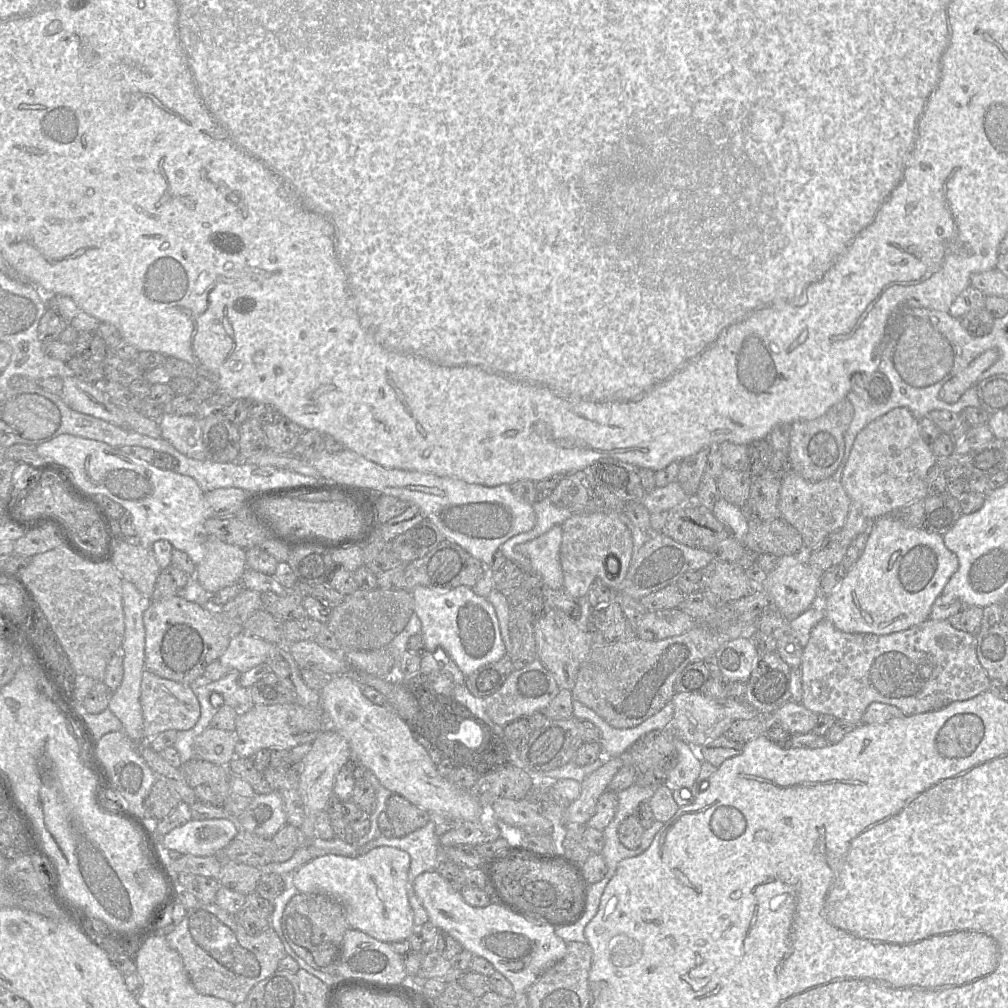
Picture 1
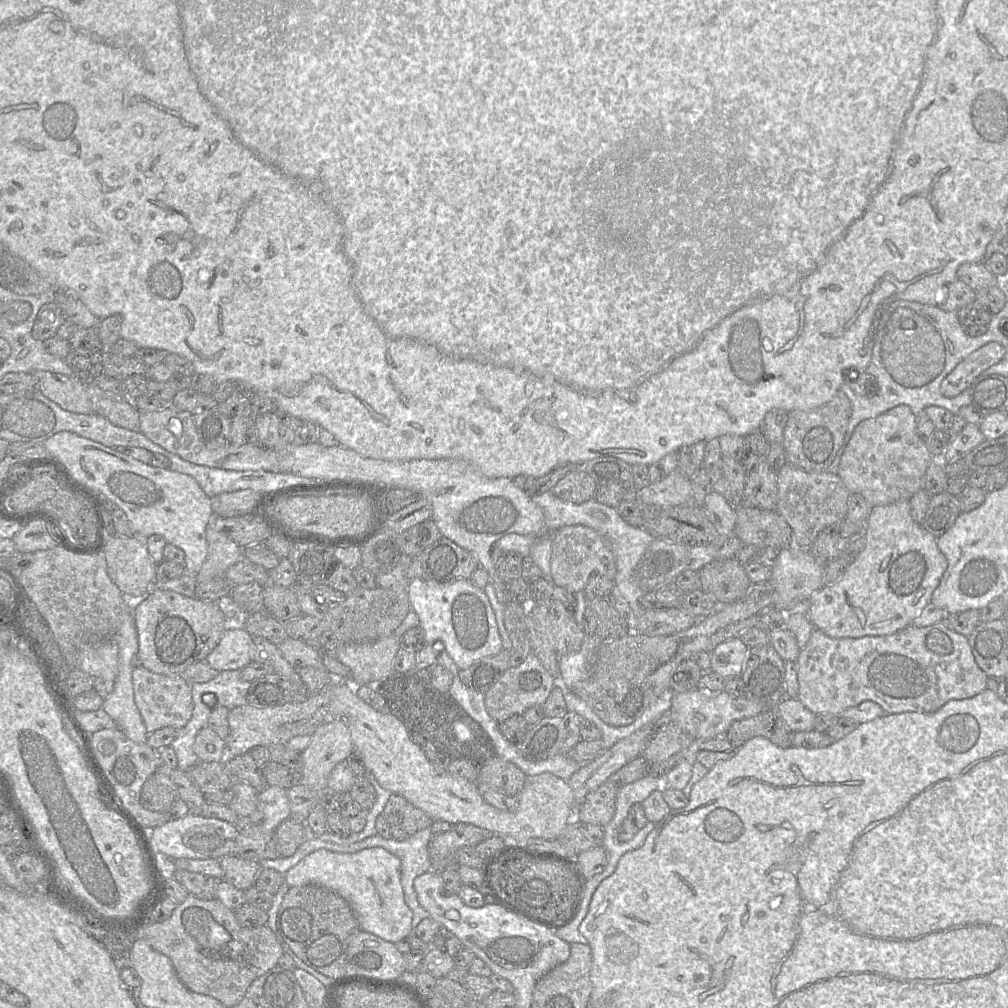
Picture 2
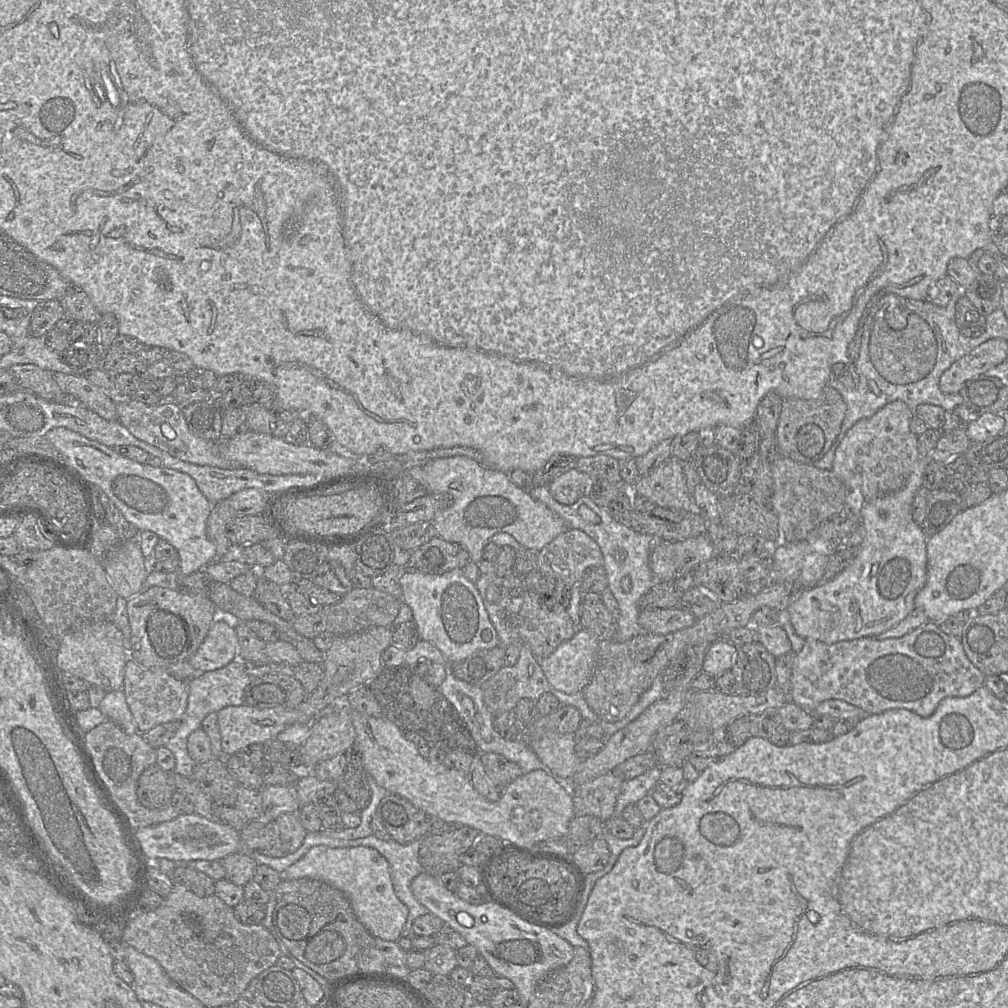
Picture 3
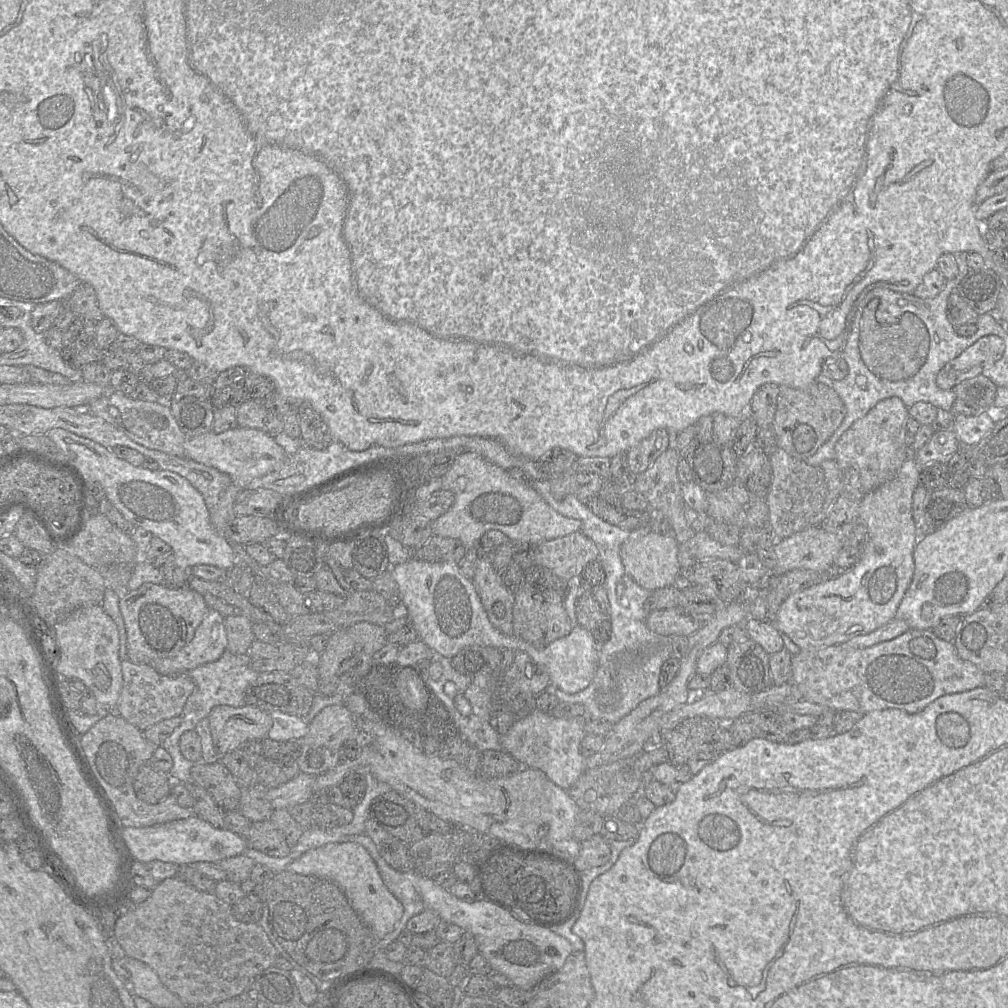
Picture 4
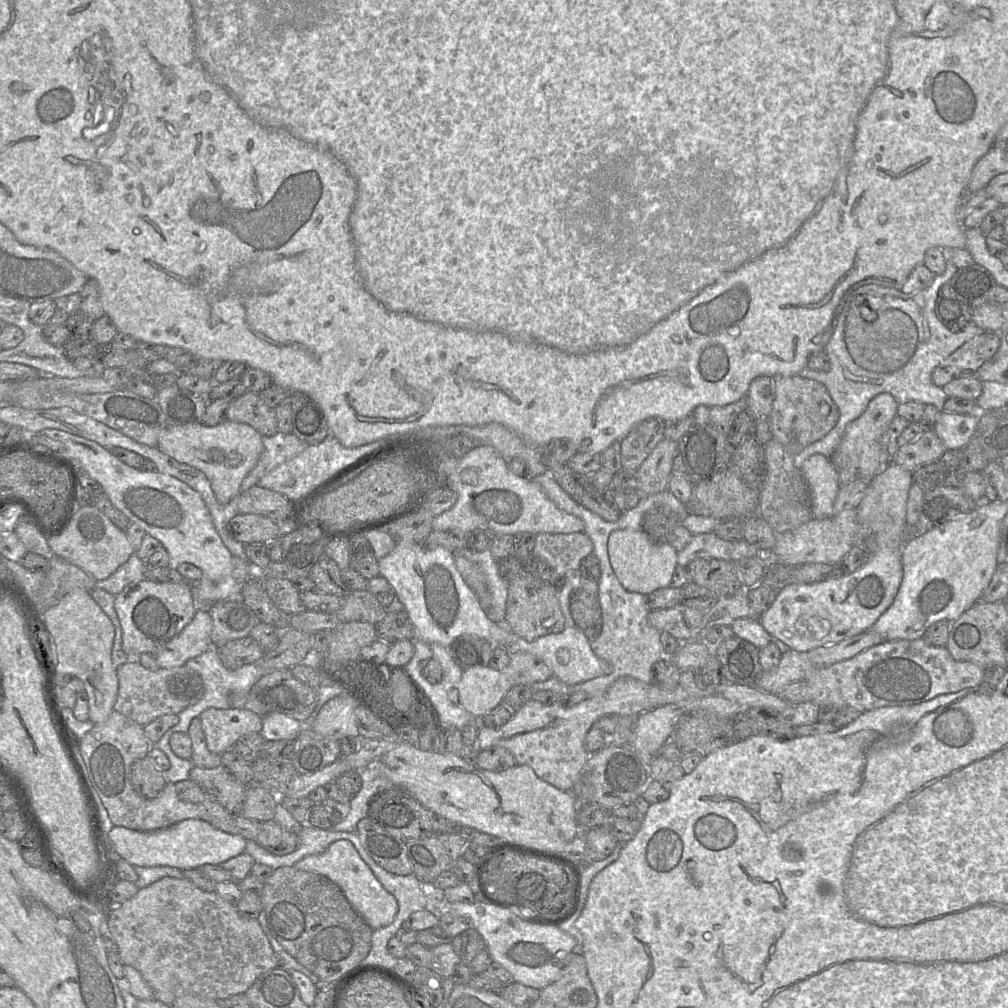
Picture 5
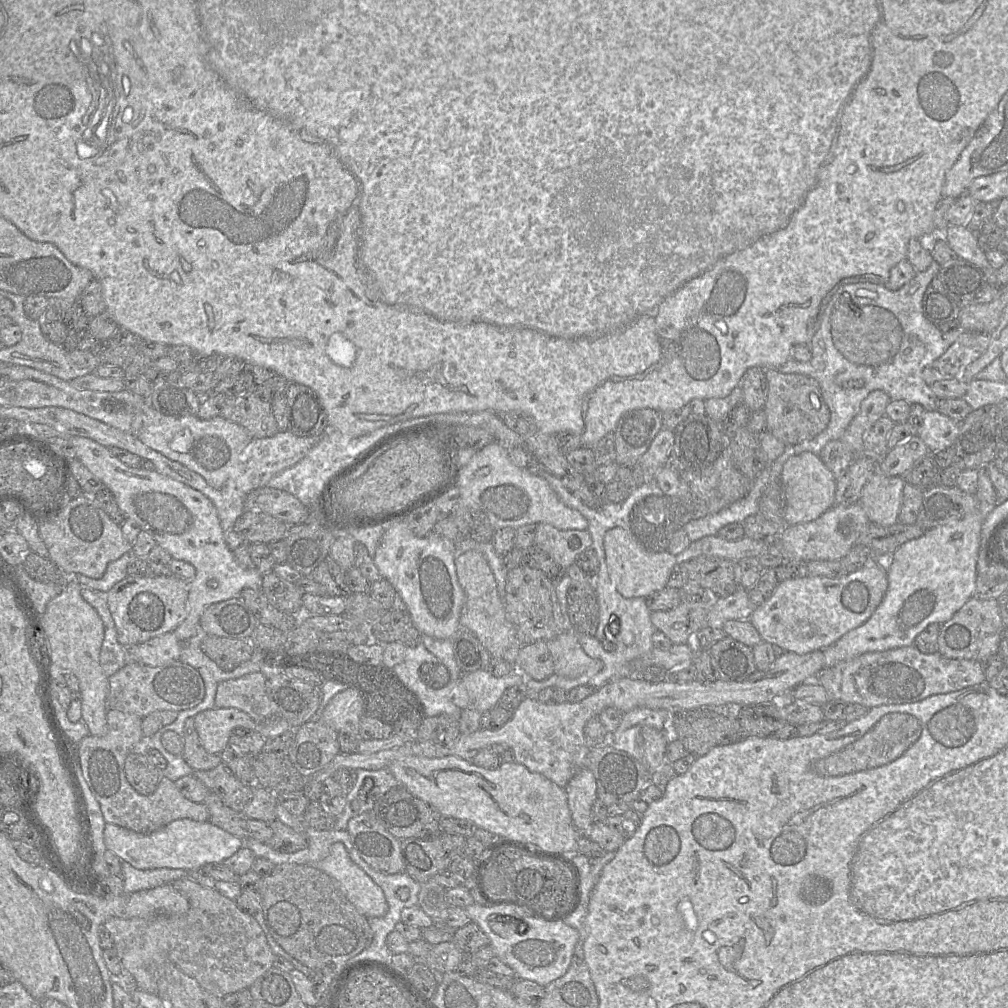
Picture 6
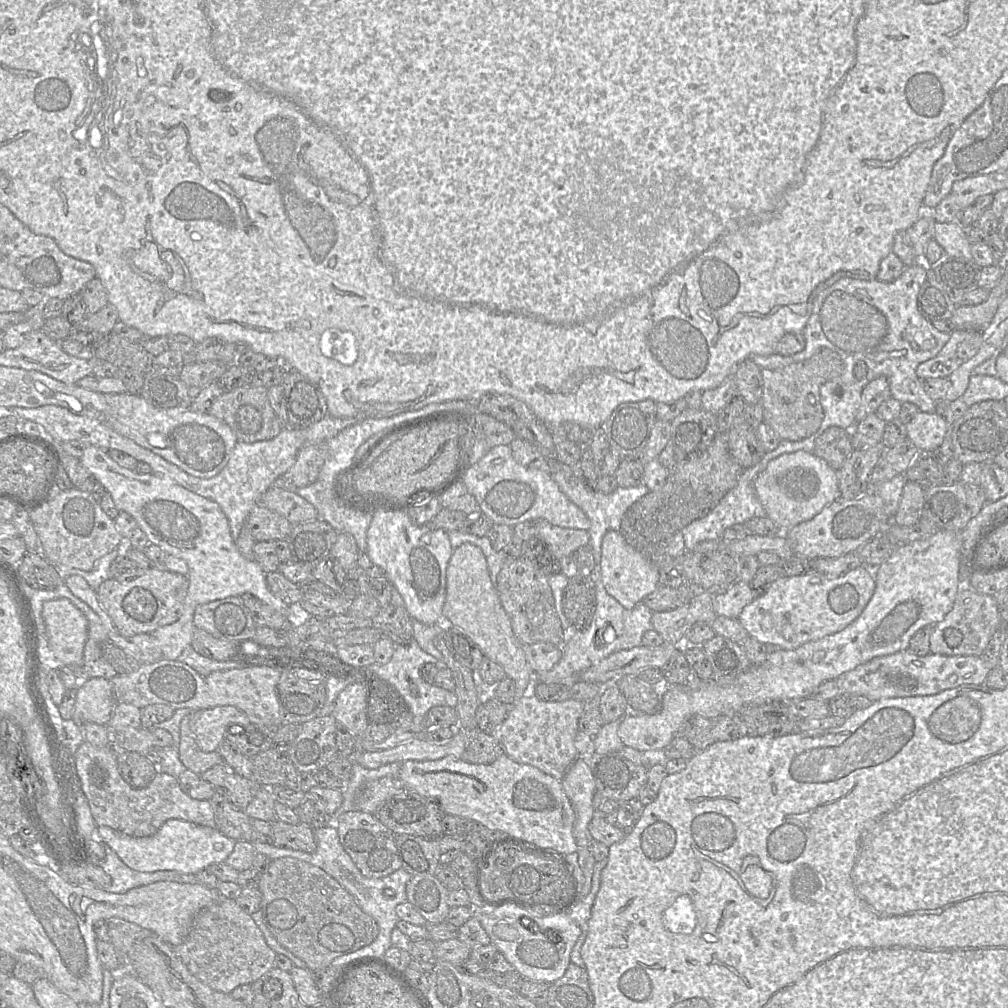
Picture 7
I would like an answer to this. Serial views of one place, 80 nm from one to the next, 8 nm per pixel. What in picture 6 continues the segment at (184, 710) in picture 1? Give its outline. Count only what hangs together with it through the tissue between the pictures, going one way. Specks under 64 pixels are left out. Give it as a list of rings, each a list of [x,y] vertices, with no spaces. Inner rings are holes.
[[[180,660],[157,667],[128,662],[110,676],[108,682],[107,711],[116,709],[141,718],[160,710],[179,712],[194,708],[202,702],[206,692],[198,671]]]

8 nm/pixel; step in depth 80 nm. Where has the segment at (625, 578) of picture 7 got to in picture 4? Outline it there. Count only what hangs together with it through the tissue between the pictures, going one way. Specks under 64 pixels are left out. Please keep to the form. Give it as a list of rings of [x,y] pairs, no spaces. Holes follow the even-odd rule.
[[[649,527],[631,531],[629,538],[621,545],[620,557],[625,573],[639,586],[648,590],[673,586],[679,571],[678,542],[672,534],[659,534]]]

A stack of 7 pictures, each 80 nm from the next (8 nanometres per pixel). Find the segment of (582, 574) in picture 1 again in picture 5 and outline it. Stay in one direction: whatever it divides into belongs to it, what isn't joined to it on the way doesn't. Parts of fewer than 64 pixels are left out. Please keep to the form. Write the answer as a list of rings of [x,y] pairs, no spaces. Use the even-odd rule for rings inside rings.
[[[584,532],[539,533],[535,538],[533,556],[547,562],[558,572],[566,573],[578,570],[582,559],[593,551],[593,542]]]

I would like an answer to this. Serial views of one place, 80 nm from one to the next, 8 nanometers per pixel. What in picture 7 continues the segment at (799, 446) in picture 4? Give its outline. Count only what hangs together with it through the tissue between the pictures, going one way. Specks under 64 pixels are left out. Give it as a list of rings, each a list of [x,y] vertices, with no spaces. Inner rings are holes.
[[[827,348],[818,351],[807,360],[776,369],[761,369],[763,422],[780,440],[799,441],[815,434],[824,417],[820,388],[824,383],[840,375],[842,370],[839,356]]]

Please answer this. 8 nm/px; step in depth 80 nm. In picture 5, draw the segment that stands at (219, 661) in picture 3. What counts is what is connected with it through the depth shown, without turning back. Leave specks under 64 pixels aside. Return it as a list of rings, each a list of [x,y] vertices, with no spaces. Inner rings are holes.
[[[200,607],[192,621],[155,655],[155,660],[159,668],[183,666],[189,659],[195,658],[211,648],[212,620],[208,612],[209,608]]]

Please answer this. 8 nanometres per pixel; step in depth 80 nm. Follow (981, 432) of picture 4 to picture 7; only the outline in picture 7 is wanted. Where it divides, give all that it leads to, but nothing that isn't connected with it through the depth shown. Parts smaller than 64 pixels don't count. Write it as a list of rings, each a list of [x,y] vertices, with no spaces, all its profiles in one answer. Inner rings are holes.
[[[918,411],[905,426],[907,439],[911,440],[921,453],[934,453],[949,431],[947,421],[936,412]]]

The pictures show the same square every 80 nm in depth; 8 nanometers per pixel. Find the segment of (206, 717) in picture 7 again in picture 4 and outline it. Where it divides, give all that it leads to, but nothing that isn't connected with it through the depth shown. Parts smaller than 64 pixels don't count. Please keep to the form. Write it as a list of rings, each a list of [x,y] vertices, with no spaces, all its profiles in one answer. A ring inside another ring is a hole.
[[[219,705],[210,711],[207,718],[213,746],[220,757],[247,741],[267,737],[273,724],[270,712],[251,705]]]

